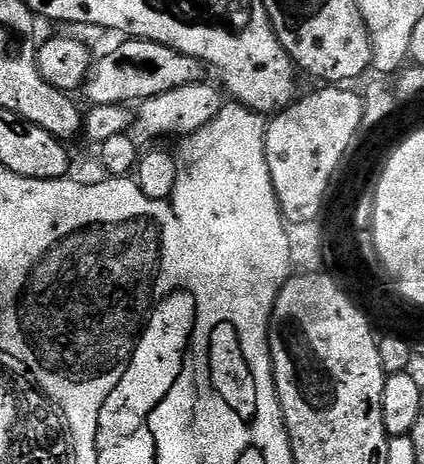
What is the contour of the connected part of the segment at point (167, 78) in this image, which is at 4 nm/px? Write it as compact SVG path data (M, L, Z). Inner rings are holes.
M140 39L122 40L122 45L114 47L110 53L96 58L95 64L85 78L83 94L88 104L140 103L149 97L158 97L181 85L191 85L202 80L207 73L206 66L191 55L185 55L167 47L163 43Z

